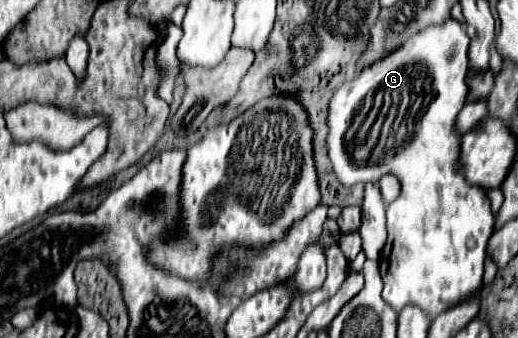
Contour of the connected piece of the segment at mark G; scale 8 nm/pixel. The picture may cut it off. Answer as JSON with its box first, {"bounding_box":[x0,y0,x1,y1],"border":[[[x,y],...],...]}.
{"bounding_box":[327,18,495,318],"border":[[[449,18],[443,24],[425,26],[391,54],[367,66],[355,80],[343,84],[331,98],[327,144],[337,180],[343,186],[353,186],[357,182],[377,182],[383,174],[393,174],[401,184],[397,200],[387,208],[389,240],[387,254],[381,258],[381,296],[397,312],[407,304],[415,304],[435,318],[481,288],[485,250],[495,230],[495,216],[487,190],[471,186],[461,166],[461,134],[455,122],[469,92],[465,82],[467,46],[469,36],[459,20]]]}

